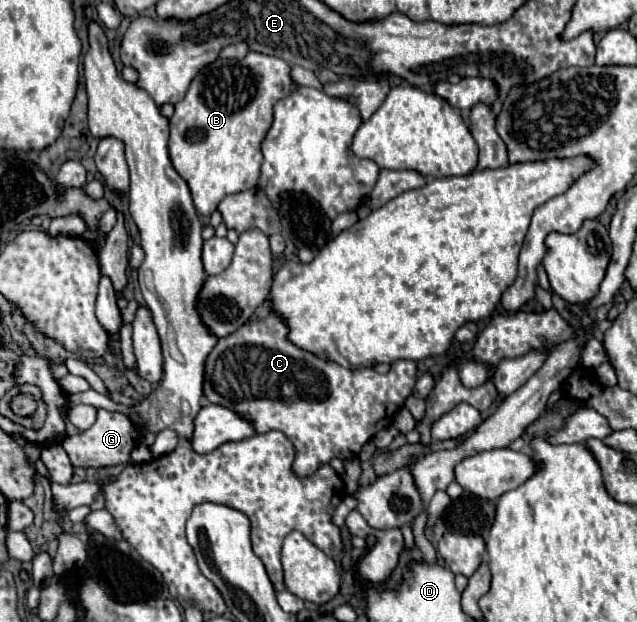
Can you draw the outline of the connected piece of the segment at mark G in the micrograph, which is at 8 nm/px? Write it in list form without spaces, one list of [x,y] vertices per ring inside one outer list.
[[[105,409],[97,411],[97,421],[93,427],[89,427],[87,431],[79,433],[79,435],[71,435],[67,437],[61,445],[67,451],[71,463],[75,467],[113,467],[113,465],[121,465],[121,463],[131,463],[131,451],[137,447],[141,439],[141,431],[135,423],[131,423],[129,417],[121,415],[121,413],[111,413]]]

